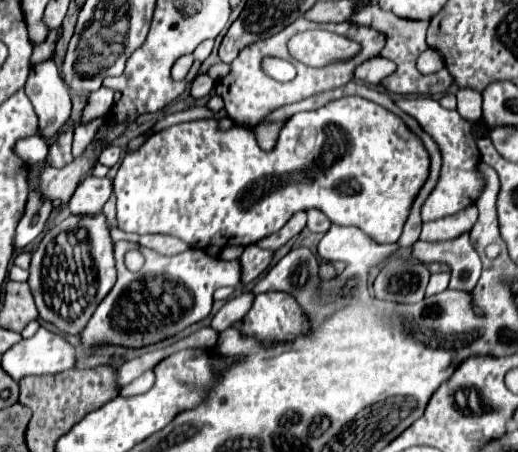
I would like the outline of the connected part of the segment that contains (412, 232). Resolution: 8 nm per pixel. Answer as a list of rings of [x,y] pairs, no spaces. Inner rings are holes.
[[[433,187],[421,189],[421,195],[417,197],[419,201],[415,201],[415,203],[413,203],[411,215],[409,215],[409,219],[407,219],[405,227],[403,227],[403,235],[401,235],[401,237],[399,237],[399,241],[397,241],[399,249],[411,247],[411,245],[413,245],[413,243],[419,239],[419,233],[421,233],[421,225],[423,225],[423,221],[421,221],[421,207],[423,207],[423,201],[427,199],[427,195],[431,193],[431,189],[433,189]]]

